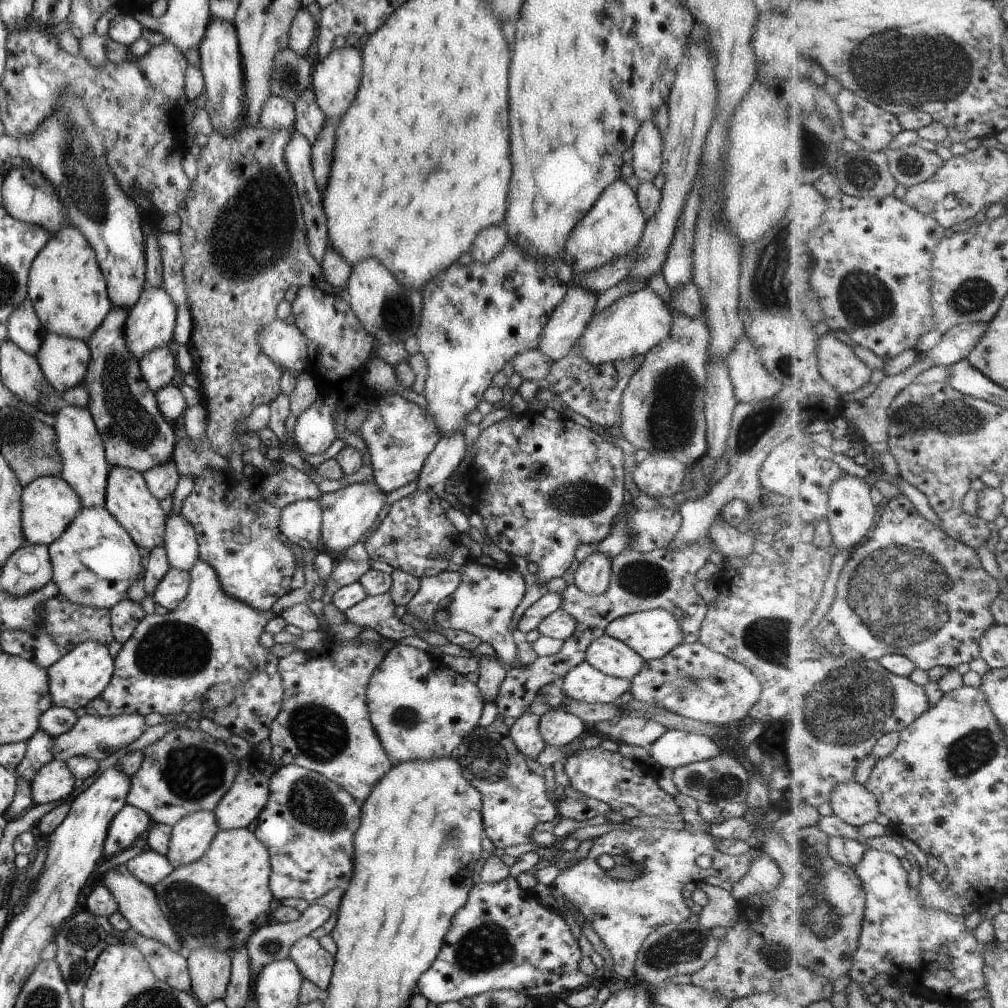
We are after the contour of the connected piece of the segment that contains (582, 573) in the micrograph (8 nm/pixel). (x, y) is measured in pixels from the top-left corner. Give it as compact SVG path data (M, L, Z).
M595 550L578 564L573 572L573 585L588 595L600 595L607 590L610 579L610 560Z

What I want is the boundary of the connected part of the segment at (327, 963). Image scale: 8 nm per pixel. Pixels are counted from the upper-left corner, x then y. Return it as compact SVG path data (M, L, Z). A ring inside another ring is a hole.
M308 935L298 938L291 945L288 957L297 965L304 980L312 982L319 990L326 990L334 960L319 940Z

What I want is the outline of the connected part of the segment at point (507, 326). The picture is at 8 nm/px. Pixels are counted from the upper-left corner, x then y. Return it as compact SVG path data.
M508 238L502 251L488 263L472 261L465 266L457 262L451 263L436 274L434 280L424 284L420 292L420 319L414 337L419 347L418 352L421 352L427 364L422 395L426 399L424 409L433 419L441 437L452 433L462 434L465 424L469 423L465 416L475 410L482 400L482 394L493 375L500 372L503 364L513 355L536 348L541 329L561 302L572 275L573 272L565 261L532 259Z

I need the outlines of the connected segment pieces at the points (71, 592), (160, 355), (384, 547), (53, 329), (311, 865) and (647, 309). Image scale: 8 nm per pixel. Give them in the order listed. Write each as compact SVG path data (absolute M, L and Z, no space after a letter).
M81 507L65 530L48 546L52 581L58 593L67 601L94 609L109 609L125 596L131 582L142 574L142 556L138 546L129 538L125 529L103 507Z
M167 345L146 352L138 360L138 365L140 378L153 392L168 385L177 372L175 355Z
M415 490L389 505L389 510L377 529L362 541L368 558L385 562L393 569L399 569L418 579L436 575L449 566L443 557L431 557L450 553L458 543L458 532L445 517L439 505L440 494Z
M71 224L51 233L49 240L37 251L28 270L26 298L31 301L41 326L47 333L86 341L112 308L106 293L106 282L101 274L95 253L87 239Z
M281 765L269 777L268 797L261 813L256 816L255 838L268 850L270 873L269 890L275 899L303 898L311 903L332 888L349 882L353 872L352 838L360 821L360 805L340 786L319 773L297 765Z
M645 286L641 290L633 291L615 300L615 302L602 308L598 313L593 313L582 336L576 340L572 352L594 365L622 359L631 359L631 357L637 356L637 354L644 355L652 346L661 342L661 339L669 334L670 326L671 312L669 312L669 308L649 286Z

